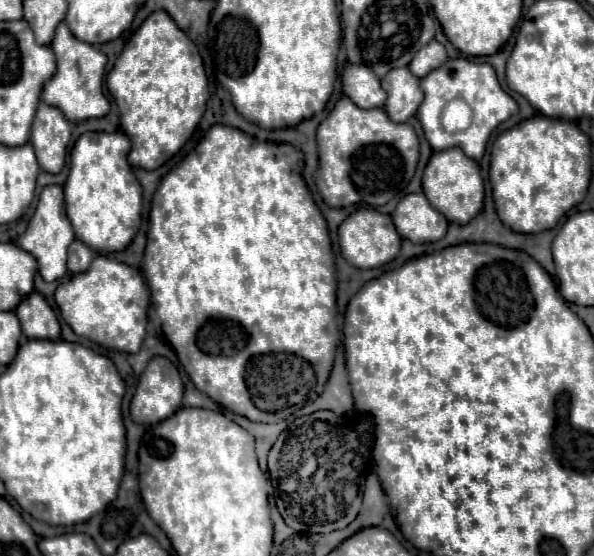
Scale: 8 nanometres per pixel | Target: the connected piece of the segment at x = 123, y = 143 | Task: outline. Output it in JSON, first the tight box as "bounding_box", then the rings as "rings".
{"bounding_box":[64,133,142,251],"rings":[[[84,133],[70,155],[70,175],[64,185],[66,215],[76,237],[96,251],[126,249],[138,227],[142,211],[142,187],[128,165],[130,139],[122,133]]]}

